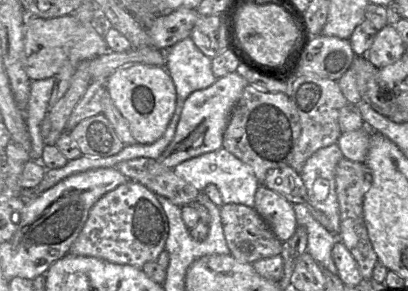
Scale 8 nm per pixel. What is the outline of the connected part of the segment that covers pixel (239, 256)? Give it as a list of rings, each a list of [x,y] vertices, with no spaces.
[[[224,204],[220,214],[230,254],[238,261],[253,264],[281,254],[283,242],[254,208]]]

